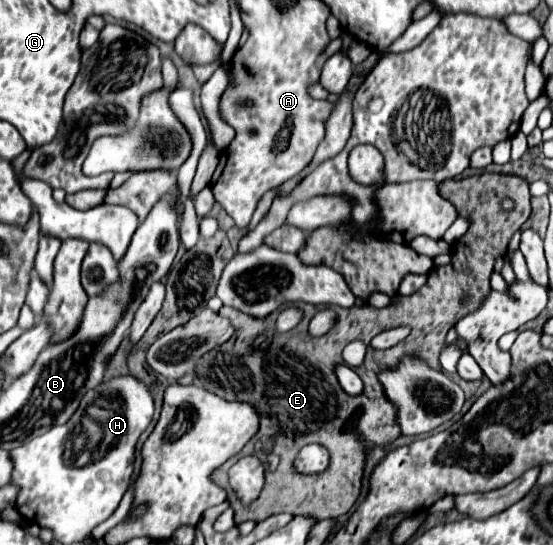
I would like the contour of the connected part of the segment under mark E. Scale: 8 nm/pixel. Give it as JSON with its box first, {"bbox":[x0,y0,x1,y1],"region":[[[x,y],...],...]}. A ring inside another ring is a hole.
{"bbox":[195,174,531,524],"region":[[[481,174],[463,180],[441,182],[439,194],[455,206],[459,216],[469,218],[471,226],[463,238],[451,246],[451,264],[433,268],[419,292],[411,296],[395,294],[391,304],[385,308],[373,308],[369,304],[339,308],[339,320],[335,328],[321,338],[313,338],[307,332],[309,320],[319,312],[315,304],[301,302],[299,308],[305,310],[305,318],[297,328],[283,334],[275,330],[279,310],[265,318],[255,318],[227,306],[219,310],[223,316],[235,322],[235,338],[211,350],[211,354],[205,354],[197,362],[195,372],[199,376],[199,386],[227,400],[251,402],[259,412],[261,428],[255,438],[251,438],[251,442],[239,452],[241,456],[265,458],[269,452],[281,456],[277,470],[265,472],[265,486],[259,498],[249,506],[245,506],[235,496],[227,480],[227,470],[239,460],[239,456],[233,456],[215,472],[213,478],[227,490],[237,524],[245,520],[259,522],[279,512],[289,512],[293,516],[311,514],[317,520],[347,514],[361,494],[367,452],[373,446],[391,444],[401,436],[401,428],[397,424],[397,406],[387,400],[377,374],[383,370],[395,370],[395,366],[399,366],[405,356],[421,358],[427,366],[441,370],[439,354],[447,346],[447,332],[459,322],[459,318],[471,312],[473,302],[483,306],[487,294],[491,292],[489,278],[493,274],[495,258],[507,252],[507,244],[513,236],[513,220],[525,220],[525,214],[531,210],[529,184],[519,176]],[[505,196],[513,198],[517,204],[509,214],[499,212],[499,202]],[[463,296],[471,296],[471,300],[461,304]],[[397,326],[411,328],[411,334],[403,342],[389,350],[373,350],[369,346],[373,336]],[[353,340],[363,340],[367,344],[365,362],[357,372],[365,382],[361,396],[345,394],[335,376],[335,366],[343,364],[341,352]],[[307,444],[321,444],[329,450],[329,468],[323,474],[299,474],[295,470],[297,454]]]}

